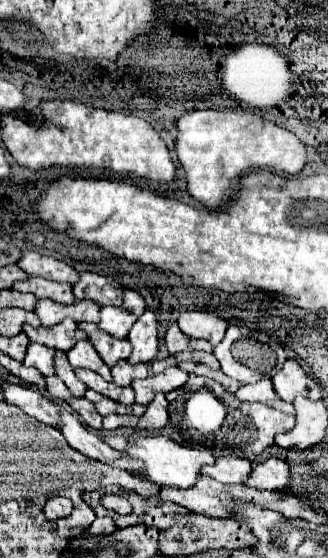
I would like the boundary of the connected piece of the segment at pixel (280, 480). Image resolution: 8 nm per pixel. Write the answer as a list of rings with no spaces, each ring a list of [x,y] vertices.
[[[269,458],[261,464],[253,466],[251,478],[247,478],[247,486],[259,490],[285,490],[291,480],[289,464],[279,458]]]

